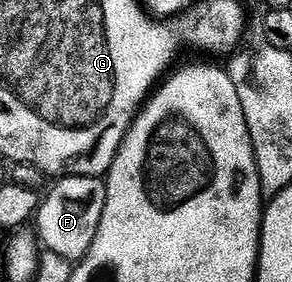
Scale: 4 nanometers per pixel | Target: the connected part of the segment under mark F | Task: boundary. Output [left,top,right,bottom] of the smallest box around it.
[35,177,107,264]

